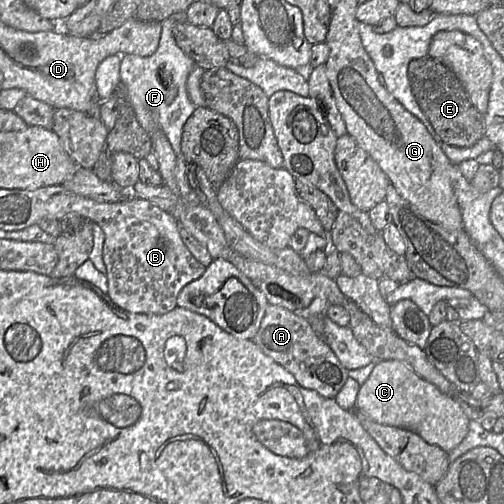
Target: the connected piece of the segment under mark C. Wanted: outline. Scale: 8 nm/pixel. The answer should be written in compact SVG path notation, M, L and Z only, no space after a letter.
M382 360L375 365L369 378L360 386L356 407L374 421L413 431L428 444L436 445L447 453L462 442L469 429L470 419L457 401L450 395L442 393L434 384L421 378L400 360Z

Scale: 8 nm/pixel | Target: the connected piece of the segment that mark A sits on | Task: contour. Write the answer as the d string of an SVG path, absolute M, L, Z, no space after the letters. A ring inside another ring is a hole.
M268 304L252 341L264 354L288 370L300 386L315 390L326 398L336 397L349 378L349 370L313 330L309 320L284 307Z

